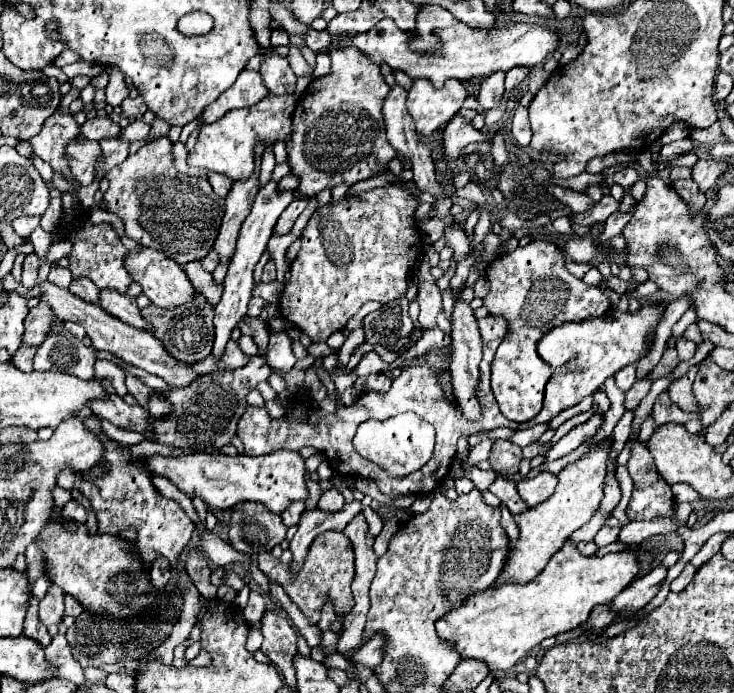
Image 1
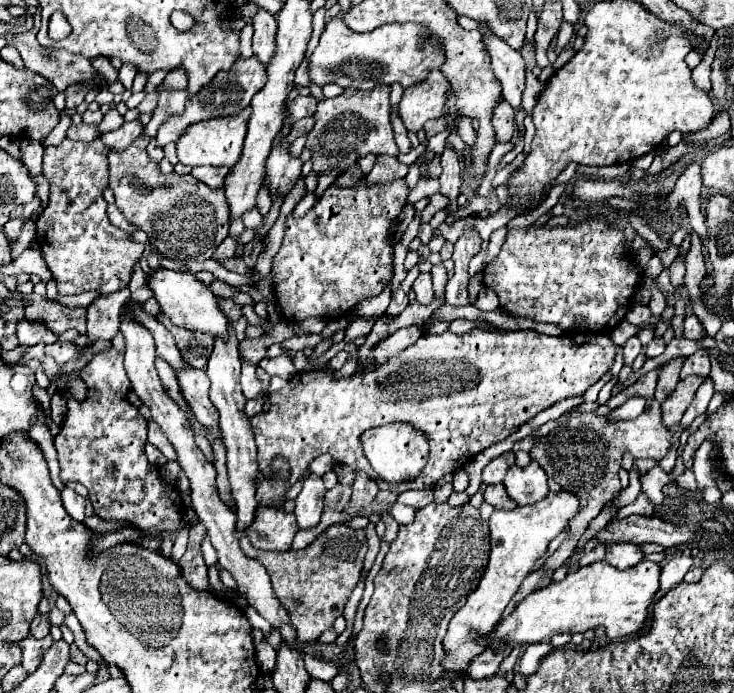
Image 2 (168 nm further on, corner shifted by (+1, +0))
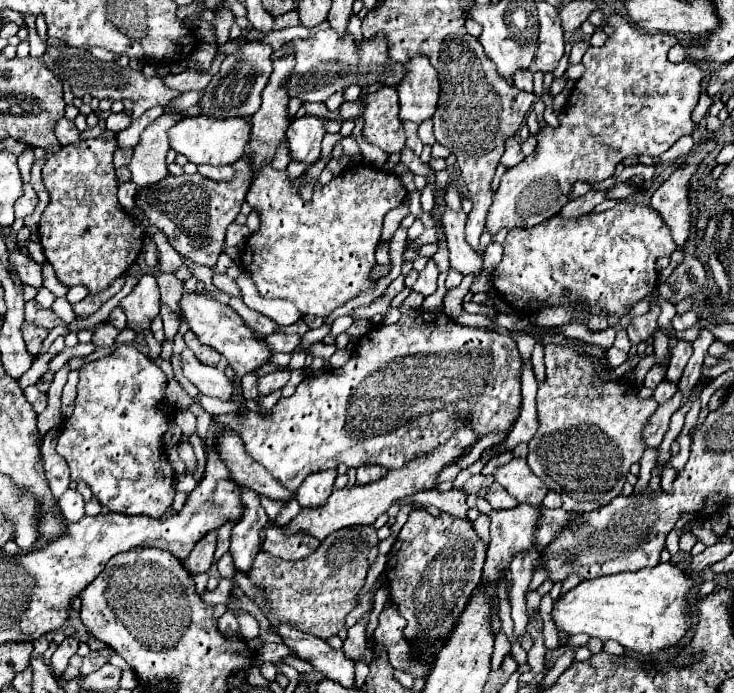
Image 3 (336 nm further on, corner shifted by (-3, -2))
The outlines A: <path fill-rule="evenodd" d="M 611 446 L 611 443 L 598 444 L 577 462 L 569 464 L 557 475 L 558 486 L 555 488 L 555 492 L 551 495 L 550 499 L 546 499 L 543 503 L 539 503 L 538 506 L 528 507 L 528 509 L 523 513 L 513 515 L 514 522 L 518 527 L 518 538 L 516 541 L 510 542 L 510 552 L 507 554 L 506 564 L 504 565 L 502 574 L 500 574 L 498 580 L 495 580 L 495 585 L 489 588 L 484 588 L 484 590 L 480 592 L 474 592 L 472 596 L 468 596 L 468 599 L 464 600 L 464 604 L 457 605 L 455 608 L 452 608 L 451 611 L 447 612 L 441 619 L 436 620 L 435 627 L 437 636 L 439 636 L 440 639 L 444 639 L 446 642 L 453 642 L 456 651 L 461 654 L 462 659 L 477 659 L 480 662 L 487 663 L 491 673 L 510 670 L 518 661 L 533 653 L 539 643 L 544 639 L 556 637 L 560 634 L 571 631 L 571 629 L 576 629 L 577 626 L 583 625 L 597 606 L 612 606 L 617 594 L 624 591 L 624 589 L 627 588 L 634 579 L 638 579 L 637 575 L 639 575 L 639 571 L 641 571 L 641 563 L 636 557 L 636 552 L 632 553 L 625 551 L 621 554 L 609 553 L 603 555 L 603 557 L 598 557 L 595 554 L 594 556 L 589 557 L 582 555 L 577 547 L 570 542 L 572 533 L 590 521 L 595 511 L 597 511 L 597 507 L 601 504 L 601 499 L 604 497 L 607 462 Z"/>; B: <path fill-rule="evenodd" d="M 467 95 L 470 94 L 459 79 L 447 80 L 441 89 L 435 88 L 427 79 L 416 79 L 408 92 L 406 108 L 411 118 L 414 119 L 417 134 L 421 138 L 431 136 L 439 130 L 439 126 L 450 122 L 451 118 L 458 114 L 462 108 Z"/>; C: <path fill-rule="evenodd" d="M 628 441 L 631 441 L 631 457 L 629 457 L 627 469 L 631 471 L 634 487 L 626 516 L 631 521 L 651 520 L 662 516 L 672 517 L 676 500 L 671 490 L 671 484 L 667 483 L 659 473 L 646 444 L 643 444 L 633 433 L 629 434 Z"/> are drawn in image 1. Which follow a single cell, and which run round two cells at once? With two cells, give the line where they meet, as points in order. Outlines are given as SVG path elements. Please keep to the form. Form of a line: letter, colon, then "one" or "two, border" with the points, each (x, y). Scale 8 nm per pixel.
A: two, border (569, 540), (567, 539), (562, 544), (533, 578), (524, 583), (503, 580), (495, 585)
B: one
C: one

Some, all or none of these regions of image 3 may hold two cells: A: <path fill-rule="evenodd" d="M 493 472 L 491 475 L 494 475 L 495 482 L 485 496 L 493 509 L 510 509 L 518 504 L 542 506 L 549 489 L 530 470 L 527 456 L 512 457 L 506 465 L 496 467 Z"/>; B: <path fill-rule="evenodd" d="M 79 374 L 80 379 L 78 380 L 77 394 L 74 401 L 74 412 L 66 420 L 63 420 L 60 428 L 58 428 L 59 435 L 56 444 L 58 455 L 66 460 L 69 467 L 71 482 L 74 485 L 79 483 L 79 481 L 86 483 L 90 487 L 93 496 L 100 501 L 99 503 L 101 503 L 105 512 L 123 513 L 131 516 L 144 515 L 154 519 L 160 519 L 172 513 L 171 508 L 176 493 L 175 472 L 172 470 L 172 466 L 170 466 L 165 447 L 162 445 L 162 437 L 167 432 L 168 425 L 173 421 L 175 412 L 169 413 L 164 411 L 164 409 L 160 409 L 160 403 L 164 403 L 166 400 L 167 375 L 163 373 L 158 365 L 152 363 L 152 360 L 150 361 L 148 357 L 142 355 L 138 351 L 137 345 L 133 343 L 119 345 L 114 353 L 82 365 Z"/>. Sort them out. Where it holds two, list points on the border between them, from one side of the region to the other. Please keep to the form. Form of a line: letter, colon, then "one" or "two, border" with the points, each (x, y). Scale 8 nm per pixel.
A: two, border (495, 482), (507, 492), (518, 503)
B: one

